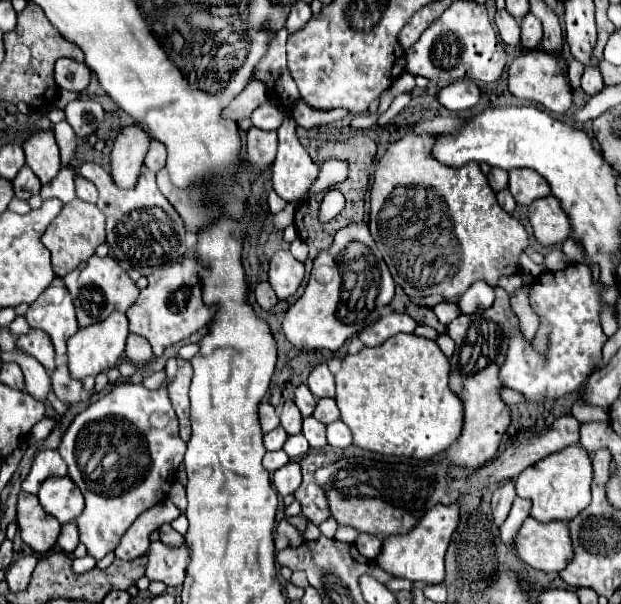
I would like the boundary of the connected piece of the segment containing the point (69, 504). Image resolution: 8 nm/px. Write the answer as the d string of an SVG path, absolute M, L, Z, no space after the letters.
M68 476L46 478L38 492L38 500L46 514L54 516L60 524L74 522L84 508L84 496Z

